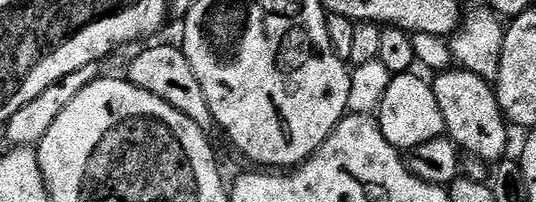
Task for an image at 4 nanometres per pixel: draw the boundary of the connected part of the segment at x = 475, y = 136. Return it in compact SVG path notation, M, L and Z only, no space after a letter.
M460 68L442 71L434 78L431 85L437 104L441 107L448 139L454 141L460 151L473 155L471 157L480 163L496 164L504 159L508 155L510 129L497 102L494 87L480 76Z

